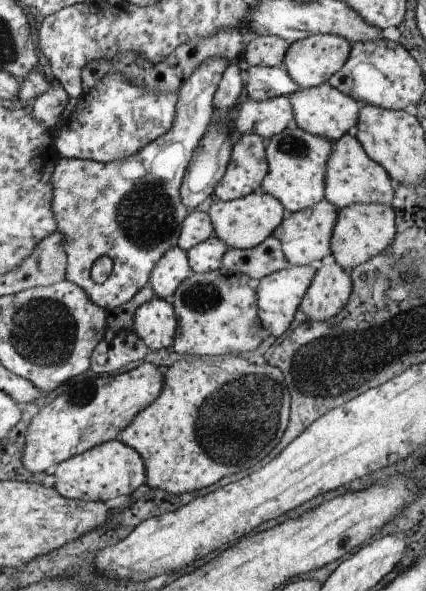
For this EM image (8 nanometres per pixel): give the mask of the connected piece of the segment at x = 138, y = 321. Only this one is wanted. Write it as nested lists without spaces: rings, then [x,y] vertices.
[[[154,297],[149,303],[143,304],[135,316],[135,329],[151,350],[162,350],[173,346],[178,332],[179,320],[175,313],[175,305],[171,300]]]

